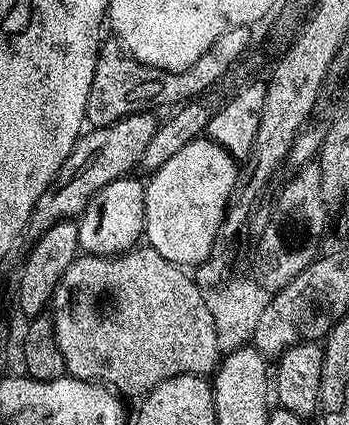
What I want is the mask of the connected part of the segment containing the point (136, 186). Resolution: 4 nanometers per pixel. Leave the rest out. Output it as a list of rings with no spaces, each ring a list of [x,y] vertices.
[[[126,175],[107,183],[87,203],[77,221],[77,243],[86,254],[112,257],[134,248],[145,231],[145,181]]]

